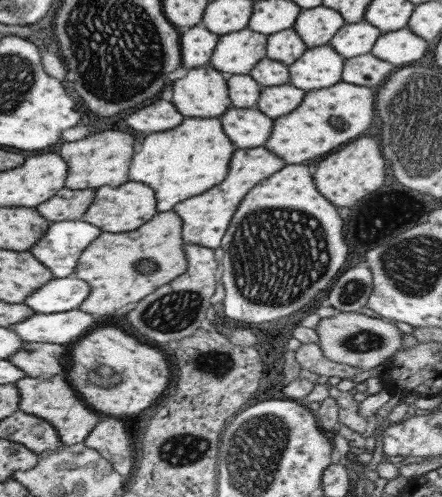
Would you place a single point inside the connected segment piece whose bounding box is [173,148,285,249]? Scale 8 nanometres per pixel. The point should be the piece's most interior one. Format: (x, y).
(205, 217)

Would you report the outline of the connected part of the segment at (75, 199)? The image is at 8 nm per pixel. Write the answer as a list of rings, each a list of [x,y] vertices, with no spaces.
[[[61,188],[53,198],[37,204],[34,209],[44,220],[49,222],[79,220],[95,196],[93,190]]]

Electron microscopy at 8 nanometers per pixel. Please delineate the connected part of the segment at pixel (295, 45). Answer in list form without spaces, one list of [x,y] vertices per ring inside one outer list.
[[[292,28],[266,37],[265,57],[289,65],[305,52],[306,46]]]

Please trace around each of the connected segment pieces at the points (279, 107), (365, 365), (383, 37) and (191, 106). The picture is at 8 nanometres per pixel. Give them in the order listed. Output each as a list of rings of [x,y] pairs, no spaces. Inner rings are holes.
[[[288,83],[283,86],[262,87],[257,99],[257,110],[269,118],[279,118],[297,108],[303,94],[305,92],[293,88]]]
[[[335,312],[331,317],[319,319],[313,330],[317,333],[322,355],[329,361],[367,370],[385,364],[401,346],[401,331],[385,319],[369,317],[355,312]]]
[[[403,27],[403,30],[381,33],[371,47],[371,54],[393,66],[403,66],[419,60],[425,54],[425,50],[425,40]]]
[[[201,66],[187,70],[187,74],[171,84],[171,104],[182,117],[187,118],[219,118],[230,106],[226,87],[227,77],[213,67]]]

